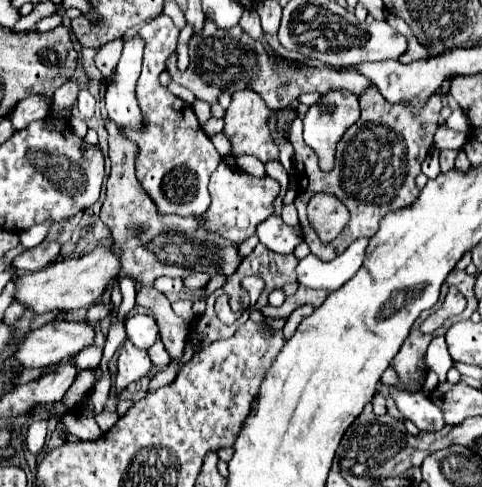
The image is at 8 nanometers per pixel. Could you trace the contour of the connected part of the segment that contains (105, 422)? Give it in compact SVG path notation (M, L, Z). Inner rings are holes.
M105 409L103 413L99 413L99 415L95 415L95 419L97 419L97 423L99 423L99 427L101 427L101 431L109 431L115 423L117 423L117 419L119 419L119 415L115 413L115 411L109 411L109 409Z

